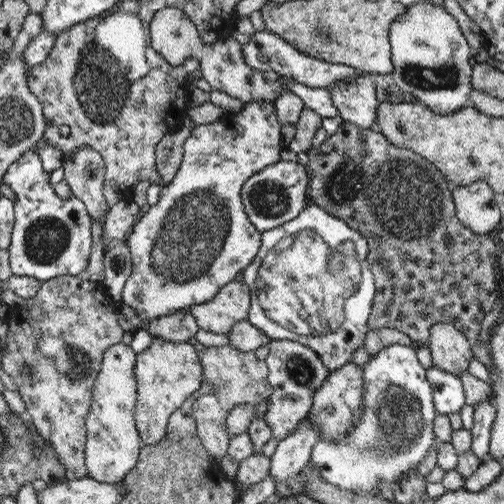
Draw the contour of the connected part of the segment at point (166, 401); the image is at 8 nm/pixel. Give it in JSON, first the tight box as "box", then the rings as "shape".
{"box":[135,336,203,446],"shape":[[[153,336],[149,348],[135,356],[135,382],[137,382],[137,402],[135,402],[135,428],[139,432],[141,444],[153,446],[165,440],[169,430],[169,418],[181,404],[201,388],[203,366],[201,354],[187,342],[165,340],[163,336]]]}

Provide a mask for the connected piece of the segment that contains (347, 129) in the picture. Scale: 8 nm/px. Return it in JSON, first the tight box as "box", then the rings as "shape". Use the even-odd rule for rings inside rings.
{"box":[305,122,503,370],"shape":[[[341,122],[335,134],[327,136],[321,146],[309,148],[305,154],[305,168],[311,178],[307,202],[343,220],[367,240],[369,272],[375,278],[375,296],[367,330],[393,328],[407,334],[417,344],[429,344],[429,332],[435,324],[451,324],[467,338],[473,358],[489,370],[487,346],[481,346],[477,336],[501,290],[495,282],[495,268],[499,266],[499,256],[503,254],[497,236],[475,234],[469,230],[455,214],[451,194],[453,186],[445,180],[445,176],[431,162],[417,156],[411,148],[391,144],[383,134],[359,130],[349,122]]]}

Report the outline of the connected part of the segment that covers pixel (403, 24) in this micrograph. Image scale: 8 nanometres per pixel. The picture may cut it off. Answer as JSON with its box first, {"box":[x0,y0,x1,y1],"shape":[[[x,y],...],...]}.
{"box":[389,2,473,116],"shape":[[[419,2],[399,16],[397,22],[389,26],[389,56],[393,62],[391,82],[435,114],[447,116],[467,106],[473,92],[473,50],[467,46],[457,22],[445,8]]]}

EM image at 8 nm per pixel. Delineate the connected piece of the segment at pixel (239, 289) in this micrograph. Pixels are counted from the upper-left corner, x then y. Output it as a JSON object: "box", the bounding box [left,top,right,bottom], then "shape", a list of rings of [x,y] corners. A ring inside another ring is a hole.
{"box":[189,282,249,334],"shape":[[[243,282],[225,284],[213,300],[209,300],[207,304],[197,304],[189,310],[199,330],[229,334],[235,324],[247,320],[249,288]]]}

